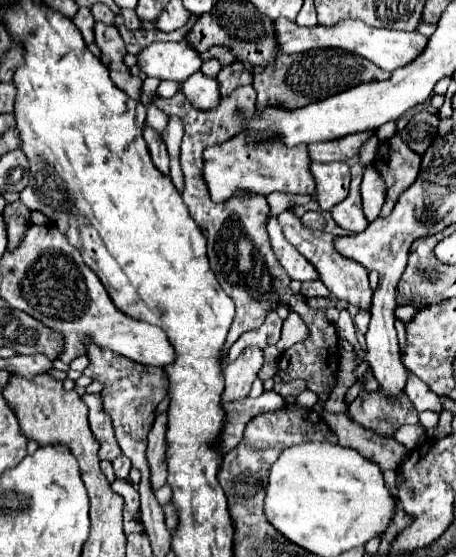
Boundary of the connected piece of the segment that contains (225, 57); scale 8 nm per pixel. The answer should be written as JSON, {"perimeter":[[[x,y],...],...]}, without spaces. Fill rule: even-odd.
{"perimeter":[[[214,46],[212,50],[208,50],[208,52],[204,52],[202,54],[202,58],[204,60],[210,60],[210,58],[216,58],[216,60],[220,60],[222,64],[230,64],[230,62],[234,62],[236,58],[232,56],[232,52],[228,52],[226,48],[218,48],[218,46]]]}

